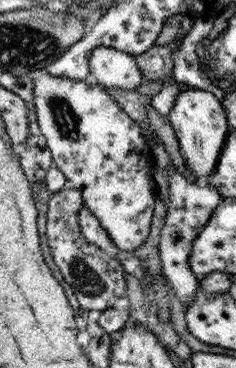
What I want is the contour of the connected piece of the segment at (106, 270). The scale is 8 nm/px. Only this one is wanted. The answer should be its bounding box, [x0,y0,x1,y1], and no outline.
[45,186,126,316]

